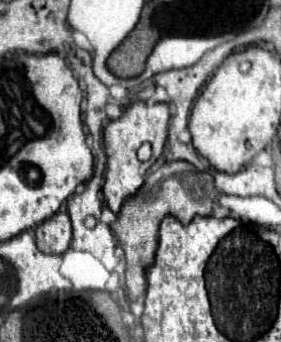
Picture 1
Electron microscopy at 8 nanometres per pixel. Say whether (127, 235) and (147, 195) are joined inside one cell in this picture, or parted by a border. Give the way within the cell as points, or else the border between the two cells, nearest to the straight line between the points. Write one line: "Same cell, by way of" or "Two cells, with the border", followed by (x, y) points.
Same cell, by way of (141, 219)

